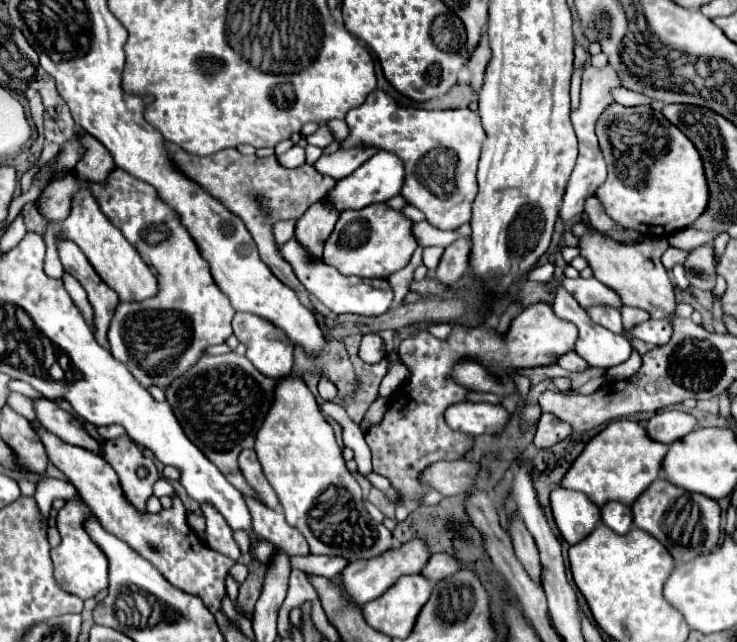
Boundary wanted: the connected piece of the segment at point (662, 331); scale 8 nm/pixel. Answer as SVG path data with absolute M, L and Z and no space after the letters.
M644 321L640 323L636 329L632 329L632 337L636 339L642 339L646 343L652 343L654 345L654 339L670 339L672 335L672 329L670 329L670 323L668 321Z

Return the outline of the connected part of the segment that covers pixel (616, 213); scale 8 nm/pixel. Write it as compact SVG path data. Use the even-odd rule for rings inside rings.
M612 103L596 121L596 135L608 163L608 177L594 195L612 221L640 231L644 237L668 237L678 229L690 227L704 213L708 185L704 181L700 153L696 153L696 147L680 129L664 121L660 111L648 105L624 107ZM654 113L656 141L648 141L654 139Z

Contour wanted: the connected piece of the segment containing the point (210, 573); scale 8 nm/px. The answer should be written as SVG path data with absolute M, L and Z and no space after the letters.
M36 429L40 433L40 439L44 441L48 459L68 477L68 481L78 489L84 503L90 507L90 511L98 517L102 527L110 533L114 533L118 539L126 541L136 549L144 559L150 559L160 573L172 581L178 589L200 597L204 605L216 613L222 605L222 599L226 597L226 575L228 569L234 565L228 561L228 557L220 557L220 553L208 549L202 539L188 527L186 523L186 509L180 501L180 497L172 497L172 507L162 509L160 513L148 513L138 511L126 497L120 487L120 479L116 471L98 455L60 441L56 435L48 433L46 429Z

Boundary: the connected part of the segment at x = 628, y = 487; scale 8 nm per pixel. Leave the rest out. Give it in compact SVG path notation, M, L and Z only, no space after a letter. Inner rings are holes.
M630 419L614 421L586 443L584 451L576 457L576 461L564 475L562 487L584 493L598 507L606 505L608 501L632 505L636 497L654 479L658 479L660 465L666 451L668 445L660 445L652 441L646 435L646 429L638 421L630 421Z

